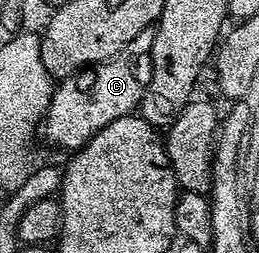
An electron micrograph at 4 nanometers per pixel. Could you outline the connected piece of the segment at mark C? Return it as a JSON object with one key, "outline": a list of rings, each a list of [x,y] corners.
{"outline":[[[155,29],[138,32],[122,52],[91,66],[75,70],[67,78],[59,79],[52,91],[50,108],[44,114],[42,134],[60,150],[75,152],[83,148],[106,124],[114,124],[122,116],[139,107],[142,96],[152,79],[152,45]]]}

